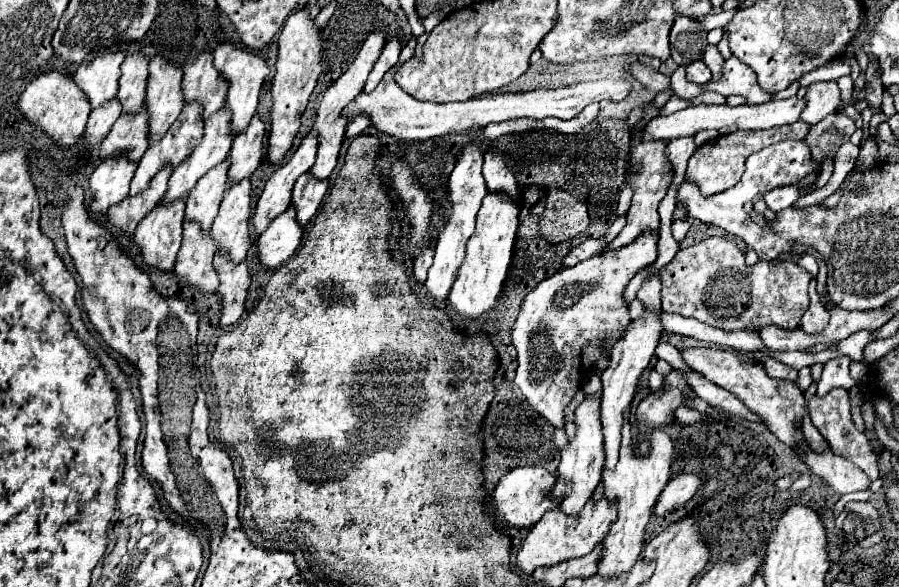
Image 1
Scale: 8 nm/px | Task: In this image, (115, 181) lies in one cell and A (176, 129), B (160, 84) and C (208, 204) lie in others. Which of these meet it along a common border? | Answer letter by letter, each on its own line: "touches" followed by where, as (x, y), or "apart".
A: touches (132, 179)
B: apart
C: apart

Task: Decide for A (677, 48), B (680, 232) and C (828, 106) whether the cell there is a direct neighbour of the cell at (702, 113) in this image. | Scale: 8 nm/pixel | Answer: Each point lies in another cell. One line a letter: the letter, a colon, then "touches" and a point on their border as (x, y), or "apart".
A: apart
B: apart
C: touches (804, 107)

